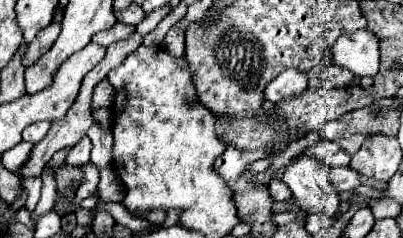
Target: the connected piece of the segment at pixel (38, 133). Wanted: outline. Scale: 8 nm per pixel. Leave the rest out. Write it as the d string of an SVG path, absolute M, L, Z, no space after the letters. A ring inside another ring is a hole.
M37 122L37 124L31 124L31 126L27 126L27 128L23 130L23 140L37 144L39 140L43 140L43 138L47 136L49 128L51 128L49 122Z

